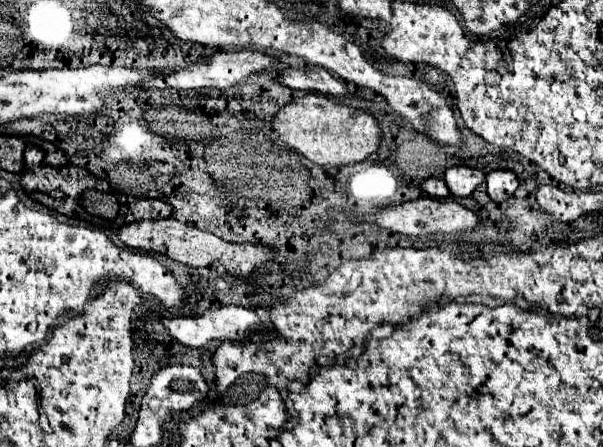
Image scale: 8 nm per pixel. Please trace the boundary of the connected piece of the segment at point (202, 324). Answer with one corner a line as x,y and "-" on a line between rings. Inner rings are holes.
233,304
221,306
217,310
207,310
199,316
175,316
175,318
165,318
163,324
169,330
169,334
181,342
183,346
191,348
205,348
213,340
245,340
251,328
259,322
255,312

